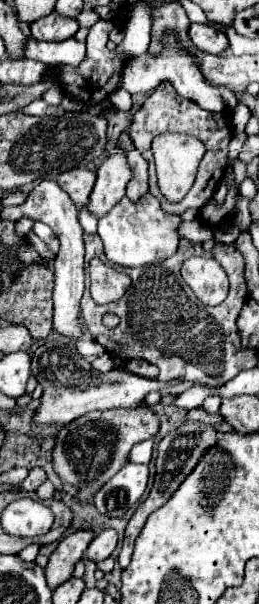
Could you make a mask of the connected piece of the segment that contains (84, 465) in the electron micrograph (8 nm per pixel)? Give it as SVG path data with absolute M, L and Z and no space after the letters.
M148 407L136 409L108 409L108 411L92 411L68 425L58 433L54 447L54 469L64 483L70 483L80 489L76 495L78 501L92 503L94 493L102 483L110 481L124 465L130 449L154 437L158 431L158 419Z

